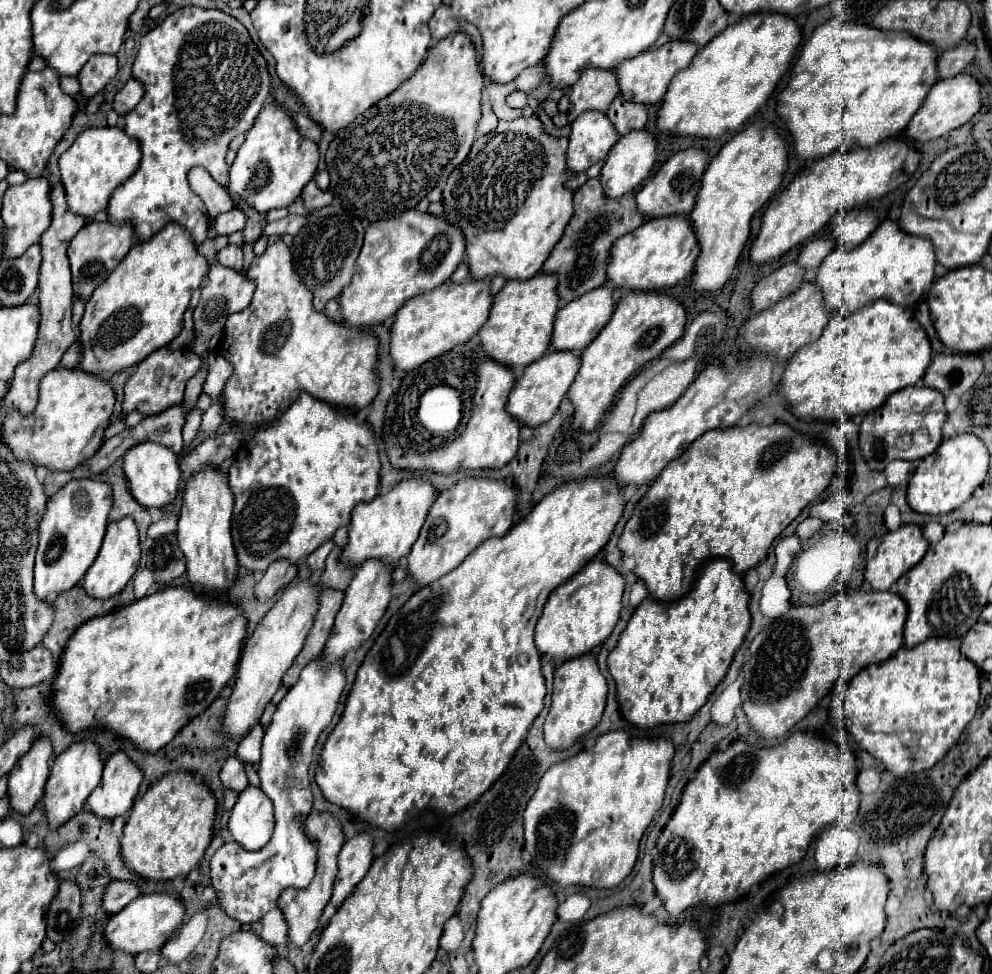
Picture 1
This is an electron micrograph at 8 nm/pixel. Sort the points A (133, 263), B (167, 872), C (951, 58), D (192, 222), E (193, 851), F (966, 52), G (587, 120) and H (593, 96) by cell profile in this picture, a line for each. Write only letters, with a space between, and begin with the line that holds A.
A
B E
C F
D
G
H

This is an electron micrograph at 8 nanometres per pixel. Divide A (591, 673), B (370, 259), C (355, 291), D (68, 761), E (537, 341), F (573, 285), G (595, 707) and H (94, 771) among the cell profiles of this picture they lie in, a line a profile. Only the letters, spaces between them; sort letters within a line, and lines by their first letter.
A G
B C
D H
E
F

